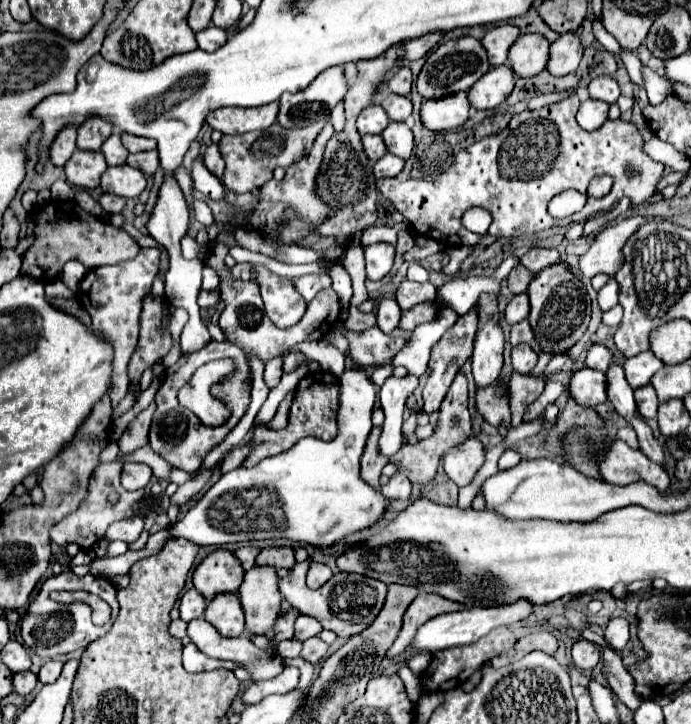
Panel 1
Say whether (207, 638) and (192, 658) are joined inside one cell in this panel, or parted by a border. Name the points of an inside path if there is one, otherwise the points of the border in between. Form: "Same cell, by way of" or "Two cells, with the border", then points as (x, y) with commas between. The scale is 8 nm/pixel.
Two cells, with the border (191, 642), (195, 644), (195, 646), (201, 652), (203, 652), (204, 655), (222, 661), (236, 662), (238, 664), (238, 667)

